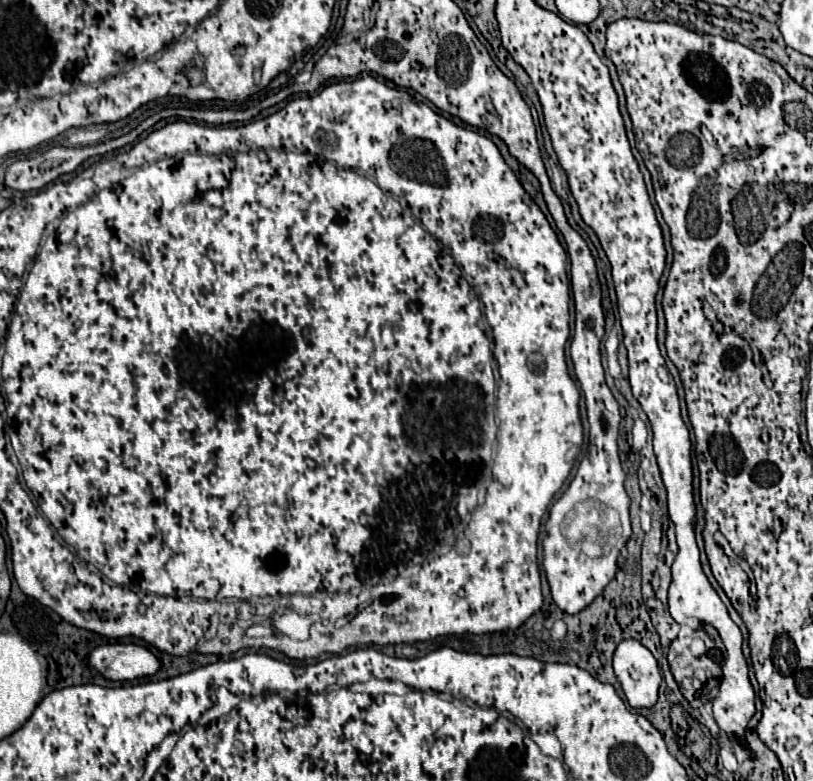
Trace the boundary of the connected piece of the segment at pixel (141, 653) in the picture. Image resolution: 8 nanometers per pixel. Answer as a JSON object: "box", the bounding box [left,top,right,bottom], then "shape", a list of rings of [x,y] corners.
{"box":[86,645,160,681],"shape":[[[100,645],[88,653],[86,663],[110,681],[132,681],[154,675],[160,661],[142,645]]]}

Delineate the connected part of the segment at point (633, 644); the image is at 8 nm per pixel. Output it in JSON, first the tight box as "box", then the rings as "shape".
{"box":[614,639,662,707],"shape":[[[624,639],[614,651],[614,673],[632,707],[652,707],[662,683],[656,657],[636,639]]]}

